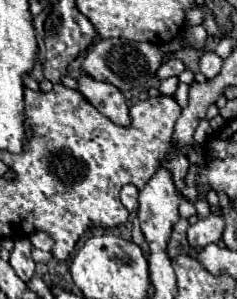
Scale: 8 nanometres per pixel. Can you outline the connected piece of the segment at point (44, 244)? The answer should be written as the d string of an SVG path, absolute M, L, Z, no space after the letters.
M36 231L34 235L30 235L30 242L35 248L43 251L51 251L54 245L54 239L42 231Z

